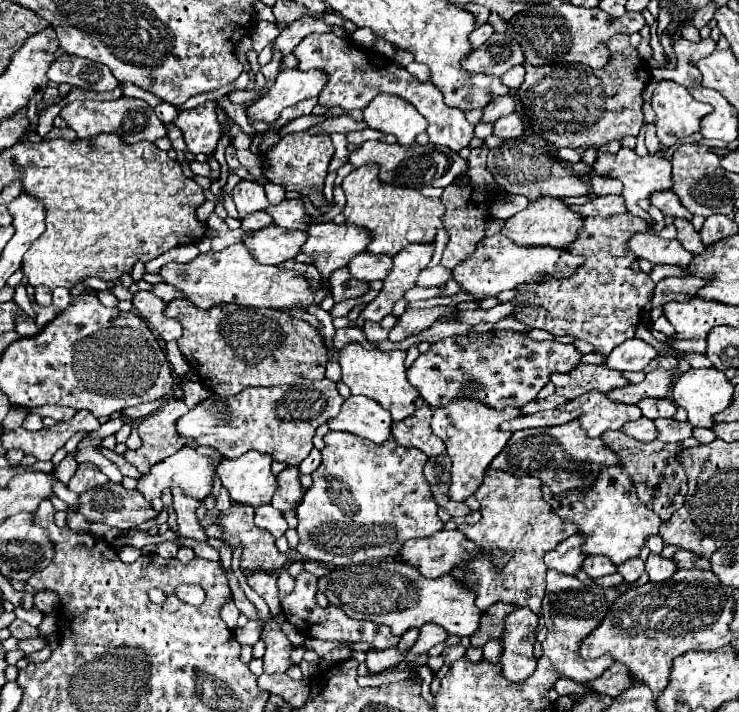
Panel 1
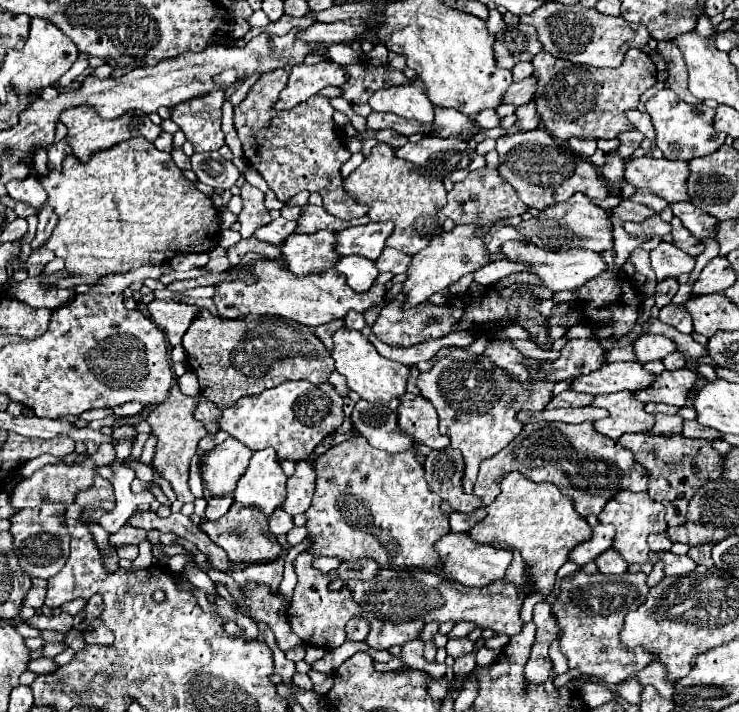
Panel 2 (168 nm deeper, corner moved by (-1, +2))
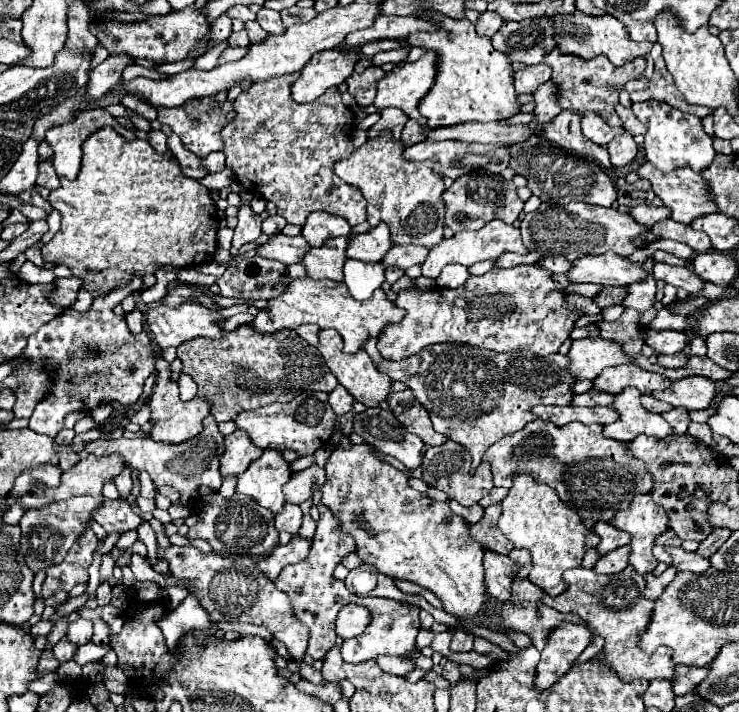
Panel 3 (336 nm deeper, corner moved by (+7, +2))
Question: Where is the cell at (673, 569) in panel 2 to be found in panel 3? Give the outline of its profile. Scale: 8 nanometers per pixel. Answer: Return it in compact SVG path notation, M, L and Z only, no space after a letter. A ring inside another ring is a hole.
M667 547L667 551L673 557L673 565L679 571L693 571L693 573L705 573L711 567L709 559L699 557L697 553L687 553L683 547Z

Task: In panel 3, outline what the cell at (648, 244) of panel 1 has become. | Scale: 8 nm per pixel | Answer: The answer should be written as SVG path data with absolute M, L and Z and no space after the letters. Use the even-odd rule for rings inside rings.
M655 263L653 275L659 281L665 281L673 287L685 289L689 295L699 295L703 289L703 281L689 267L671 267L665 263Z

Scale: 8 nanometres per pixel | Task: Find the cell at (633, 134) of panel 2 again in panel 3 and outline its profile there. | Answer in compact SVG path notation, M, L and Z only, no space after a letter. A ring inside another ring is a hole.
M585 113L581 119L581 131L589 141L607 145L615 135L623 133L623 127L609 127L597 113Z

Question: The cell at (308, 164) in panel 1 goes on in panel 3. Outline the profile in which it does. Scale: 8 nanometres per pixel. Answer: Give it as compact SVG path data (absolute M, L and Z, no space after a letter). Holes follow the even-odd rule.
M289 73L283 77L273 77L271 81L255 81L249 89L241 91L235 99L235 119L223 129L223 141L227 155L227 167L233 171L237 183L253 193L261 195L267 201L277 205L277 213L293 225L305 225L305 219L313 211L327 211L331 215L339 215L353 225L365 221L365 197L359 193L357 187L341 181L333 173L335 161L349 157L355 147L351 143L351 131L355 127L355 113L343 105L341 93L337 87L327 89L319 99L313 103L297 103L291 97L291 85L299 73Z

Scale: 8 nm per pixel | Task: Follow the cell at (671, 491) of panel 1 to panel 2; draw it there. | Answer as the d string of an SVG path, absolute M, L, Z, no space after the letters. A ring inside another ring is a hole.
M625 433L619 443L629 449L649 475L649 497L665 505L667 523L681 525L687 513L687 503L695 495L695 489L703 481L715 479L721 473L721 455L705 439L687 439L683 435L647 435L647 433Z

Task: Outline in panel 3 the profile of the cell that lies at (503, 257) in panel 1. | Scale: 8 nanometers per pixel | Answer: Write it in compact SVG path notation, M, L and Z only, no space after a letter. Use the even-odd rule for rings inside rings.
M613 251L603 255L587 255L573 261L573 269L567 273L573 283L601 283L601 285L633 285L647 279L643 265L631 263Z

